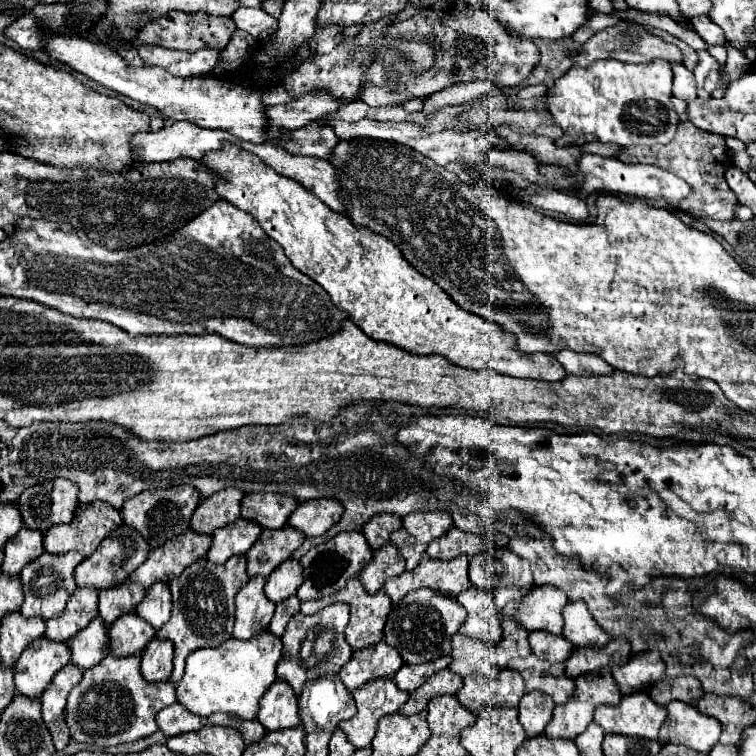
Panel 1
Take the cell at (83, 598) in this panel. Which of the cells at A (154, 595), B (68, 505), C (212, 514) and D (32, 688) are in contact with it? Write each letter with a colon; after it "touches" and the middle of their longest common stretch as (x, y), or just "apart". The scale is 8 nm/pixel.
A: apart
B: apart
C: apart
D: touches (55, 640)

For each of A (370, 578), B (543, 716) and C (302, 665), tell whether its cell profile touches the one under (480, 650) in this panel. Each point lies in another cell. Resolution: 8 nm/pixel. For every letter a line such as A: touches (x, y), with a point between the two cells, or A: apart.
A: apart
B: apart
C: apart

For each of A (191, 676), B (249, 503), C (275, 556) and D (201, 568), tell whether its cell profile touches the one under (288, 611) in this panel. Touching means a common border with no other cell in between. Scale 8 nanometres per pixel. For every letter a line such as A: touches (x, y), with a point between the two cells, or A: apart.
A: touches (274, 633)
B: apart
C: apart
D: apart

